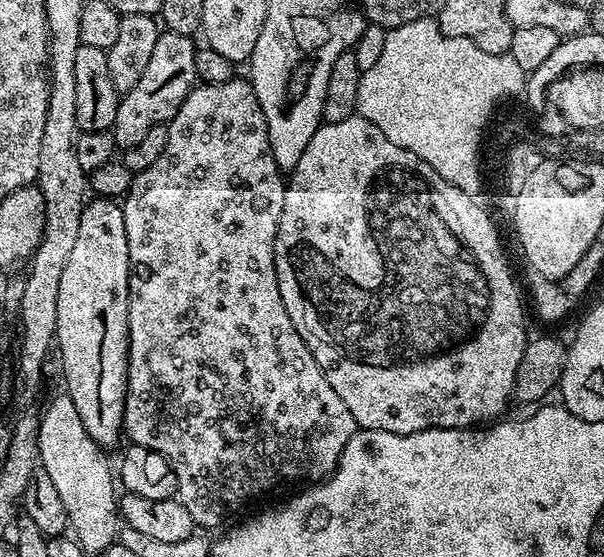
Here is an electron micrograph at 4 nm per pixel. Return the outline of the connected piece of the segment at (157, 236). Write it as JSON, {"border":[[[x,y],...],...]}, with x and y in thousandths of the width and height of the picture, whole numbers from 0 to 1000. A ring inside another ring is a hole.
{"border":[[[389,140],[356,151],[329,149],[318,160],[311,176],[305,176],[298,197],[291,197],[291,205],[281,214],[278,262],[272,262],[265,284],[258,284],[258,291],[252,291],[245,305],[222,311],[215,339],[200,361],[205,413],[212,420],[215,451],[215,634],[202,774],[215,797],[258,808],[258,815],[272,815],[272,822],[278,822],[291,851],[291,894],[305,908],[311,908],[311,923],[318,923],[329,950],[366,950],[376,939],[373,934],[391,925],[406,905],[430,896],[439,883],[447,883],[465,869],[505,871],[508,865],[538,862],[553,846],[570,801],[576,801],[589,774],[583,736],[576,736],[563,707],[556,707],[556,700],[543,693],[543,679],[536,679],[503,607],[490,600],[490,585],[483,585],[483,571],[477,571],[477,557],[470,557],[470,542],[464,535],[464,513],[454,476],[454,436],[464,399],[464,377],[470,377],[472,339],[474,323],[450,284],[444,226],[437,219],[437,205],[430,197],[421,158],[412,142]]]}

